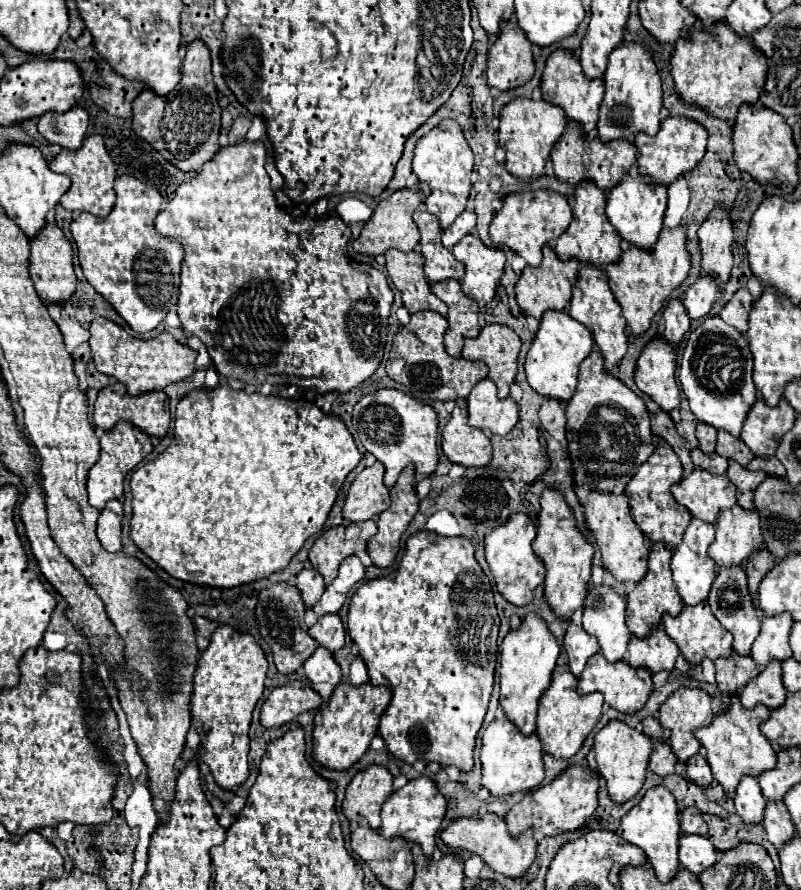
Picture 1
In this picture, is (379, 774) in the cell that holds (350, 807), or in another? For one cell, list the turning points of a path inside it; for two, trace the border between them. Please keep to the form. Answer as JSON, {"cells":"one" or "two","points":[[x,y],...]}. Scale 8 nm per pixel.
{"cells":"one","points":[[373,770]]}

